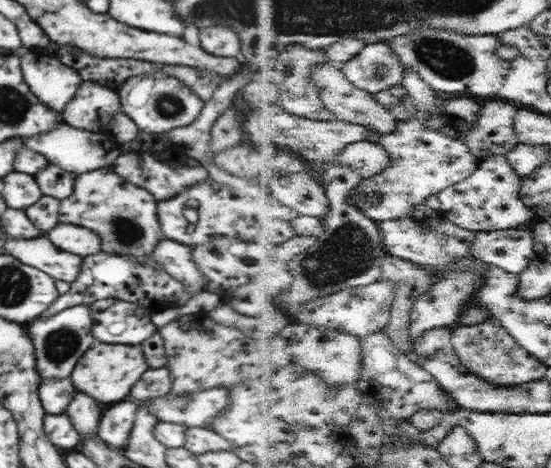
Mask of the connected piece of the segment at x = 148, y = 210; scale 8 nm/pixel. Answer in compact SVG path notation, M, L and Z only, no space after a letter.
M111 167L77 175L73 194L59 204L59 223L83 226L101 237L101 250L135 257L139 263L162 268L153 260L153 249L166 238L157 214L157 201L151 192L117 176Z

